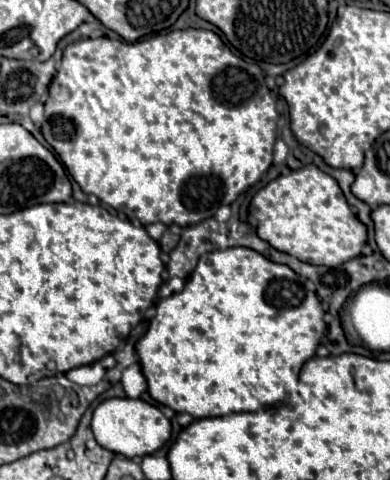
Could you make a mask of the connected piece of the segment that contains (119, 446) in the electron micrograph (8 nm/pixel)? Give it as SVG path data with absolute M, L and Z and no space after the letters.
M114 397L114 399L106 399L102 401L92 415L92 431L96 441L116 453L116 455L124 455L128 459L134 457L144 457L144 455L152 455L156 453L172 435L172 423L170 419L162 413L160 407L146 403L142 399L128 399L128 397Z

